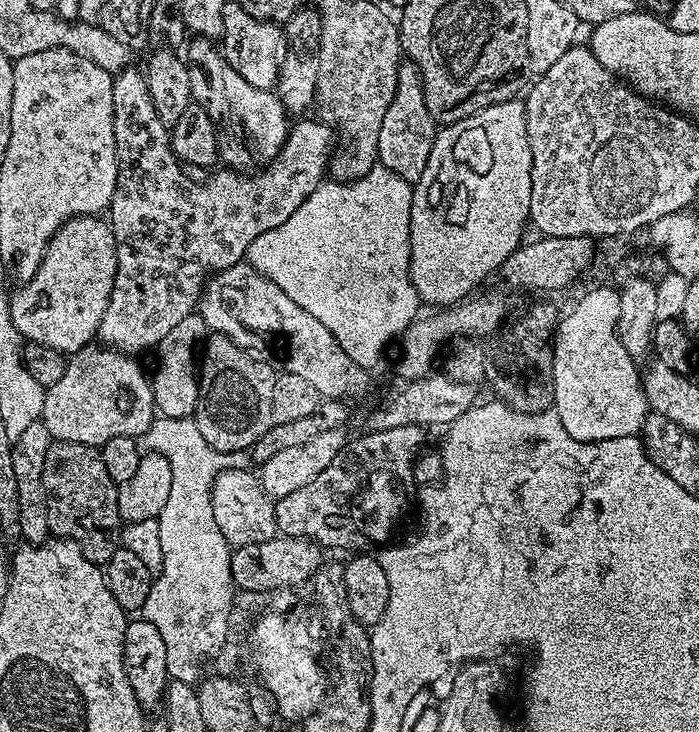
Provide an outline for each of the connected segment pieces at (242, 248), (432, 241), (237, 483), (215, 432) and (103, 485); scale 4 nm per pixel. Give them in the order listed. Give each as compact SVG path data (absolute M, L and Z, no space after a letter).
M135 66L123 68L113 75L112 89L118 178L110 205L110 227L116 243L116 277L96 335L103 347L114 352L141 354L147 348L148 351L155 349L176 323L197 311L206 283L204 272L215 274L241 263L254 238L266 234L266 230L274 230L274 226L282 226L282 222L325 183L334 151L334 130L318 118L297 119L291 125L287 142L271 164L264 165L255 174L213 171L204 184L195 184L186 178L184 168L172 152L170 130L154 110L145 73Z
M523 99L507 100L494 106L486 106L472 116L462 118L453 124L443 125L434 138L434 146L430 150L430 159L426 161L426 170L422 170L422 178L418 178L412 190L412 205L410 206L410 279L421 301L425 305L451 306L465 298L471 297L477 291L476 287L495 273L500 265L510 258L514 249L519 248L524 239L524 228L530 223L530 170L532 155L530 154L530 138L526 134L526 110Z
M247 467L231 468L216 476L212 484L214 522L222 530L222 538L230 546L241 548L247 544L261 544L276 537L276 506L271 496L264 493L257 473Z
M216 334L211 338L213 340L208 345L206 345L207 343L203 345L202 359L198 364L200 397L198 398L194 419L198 430L202 430L202 438L206 438L206 442L210 442L210 446L214 446L214 450L244 452L251 449L252 445L258 442L258 438L262 438L262 434L266 434L266 430L270 430L273 426L274 382L278 373L265 360L242 350L237 344L226 339L225 336Z
M55 441L46 450L42 470L44 493L48 499L48 530L53 537L73 540L90 558L107 565L121 543L122 521L118 514L118 485L106 474L100 448L78 442Z

